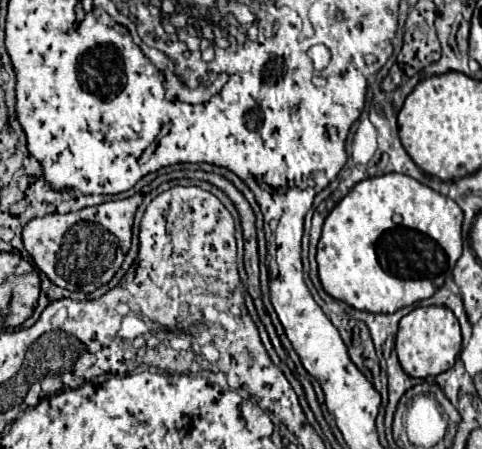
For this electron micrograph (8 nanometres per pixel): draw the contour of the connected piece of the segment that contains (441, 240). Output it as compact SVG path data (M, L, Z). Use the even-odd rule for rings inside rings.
M384 174L358 182L328 214L322 238L318 242L318 272L324 290L356 310L372 314L394 314L404 306L412 306L430 298L450 278L454 264L462 256L463 212L460 206L420 184L406 174ZM400 214L402 224L394 224L392 216Z

